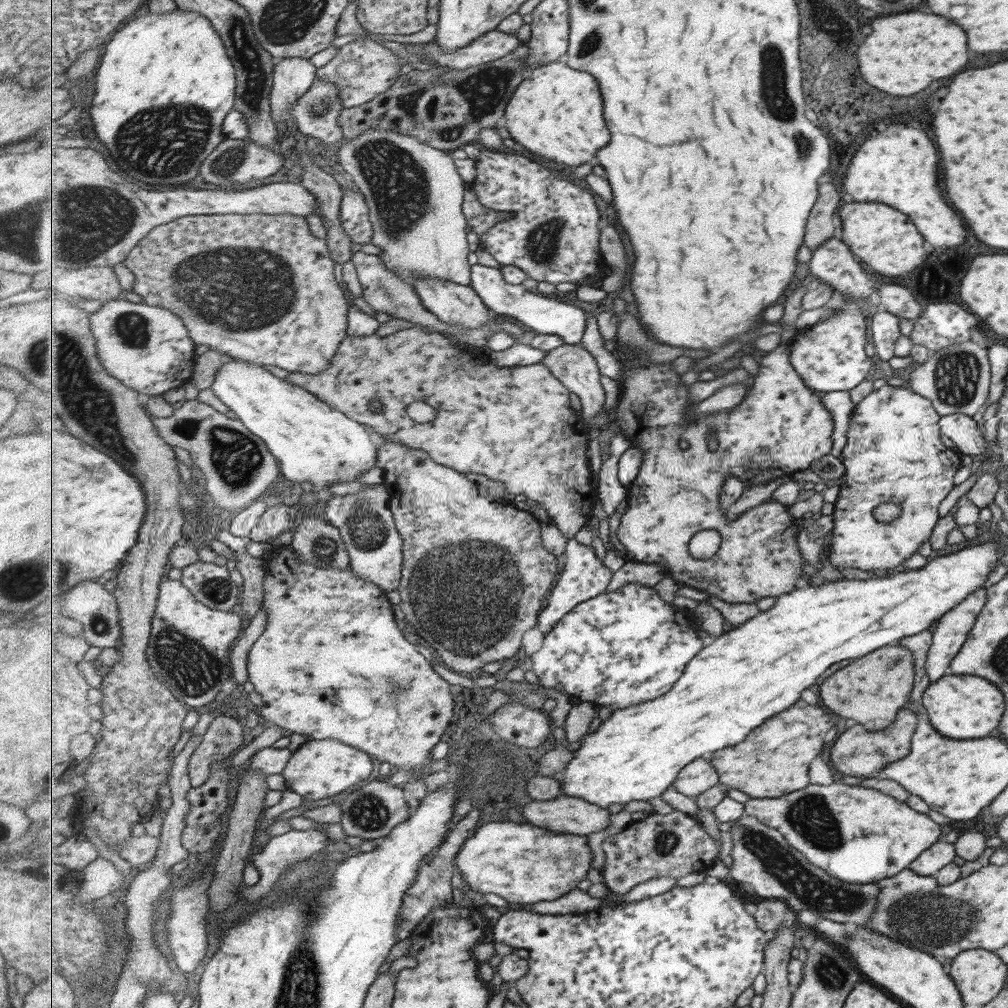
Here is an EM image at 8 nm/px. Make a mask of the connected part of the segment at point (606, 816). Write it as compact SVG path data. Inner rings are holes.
M561 795L547 802L533 802L521 809L532 825L553 833L589 835L612 826L612 809L601 808L581 797Z

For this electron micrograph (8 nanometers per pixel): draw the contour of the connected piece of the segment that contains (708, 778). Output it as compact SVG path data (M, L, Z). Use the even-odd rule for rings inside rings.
M701 757L688 764L673 784L674 788L691 799L721 784L720 774L710 757Z

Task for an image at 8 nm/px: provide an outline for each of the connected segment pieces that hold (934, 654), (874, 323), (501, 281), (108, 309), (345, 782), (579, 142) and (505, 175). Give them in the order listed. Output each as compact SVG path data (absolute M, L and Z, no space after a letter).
M981 586L945 612L935 624L924 662L927 678L931 682L947 674L951 659L967 638L985 599L986 589Z
M876 312L871 318L871 342L879 360L887 362L893 356L893 346L899 336L899 317L885 312Z
M481 264L472 266L472 283L484 304L493 310L493 314L504 314L520 320L529 330L538 334L558 334L567 344L579 345L587 330L587 312L583 308L560 298L547 298L545 294L531 293L522 285L509 284L500 268L492 268Z
M113 300L90 314L97 352L107 372L141 394L155 396L183 387L194 376L195 342L173 311L127 300Z
M307 739L296 751L281 773L285 786L299 794L303 800L331 798L364 782L373 774L373 757L364 750L340 740Z
M561 62L534 69L507 103L504 119L516 145L572 169L596 161L598 152L612 142L597 78Z
M484 149L475 160L477 174L473 188L483 206L505 214L505 219L481 235L480 248L486 249L501 266L518 266L529 278L538 282L561 284L561 282L587 282L605 276L607 264L599 248L599 208L595 196L585 186L582 188L570 178L561 179L539 160L530 156L505 154Z

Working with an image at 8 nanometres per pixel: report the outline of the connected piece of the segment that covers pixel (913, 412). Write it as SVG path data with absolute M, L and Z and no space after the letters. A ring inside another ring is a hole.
M877 387L854 405L847 426L847 442L839 457L845 472L843 482L838 485L839 496L833 503L832 547L827 554L829 563L838 572L844 568L888 572L903 564L920 544L927 542L938 519L937 507L953 488L953 475L961 467L961 454L940 442L939 417L929 400L905 387ZM883 503L897 504L901 509L897 518L889 522L875 520L873 509Z

